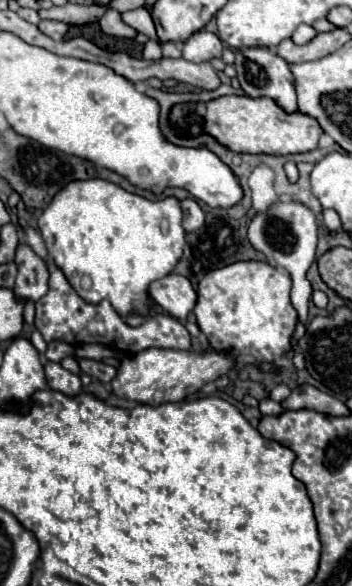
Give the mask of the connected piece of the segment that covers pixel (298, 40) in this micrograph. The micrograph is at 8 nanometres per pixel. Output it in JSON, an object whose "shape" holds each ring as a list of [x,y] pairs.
{"shape":[[[301,24],[297,30],[295,30],[295,34],[291,36],[291,40],[295,42],[295,44],[307,44],[309,40],[313,40],[317,36],[317,30],[313,28],[313,26],[309,26],[309,24]]]}

